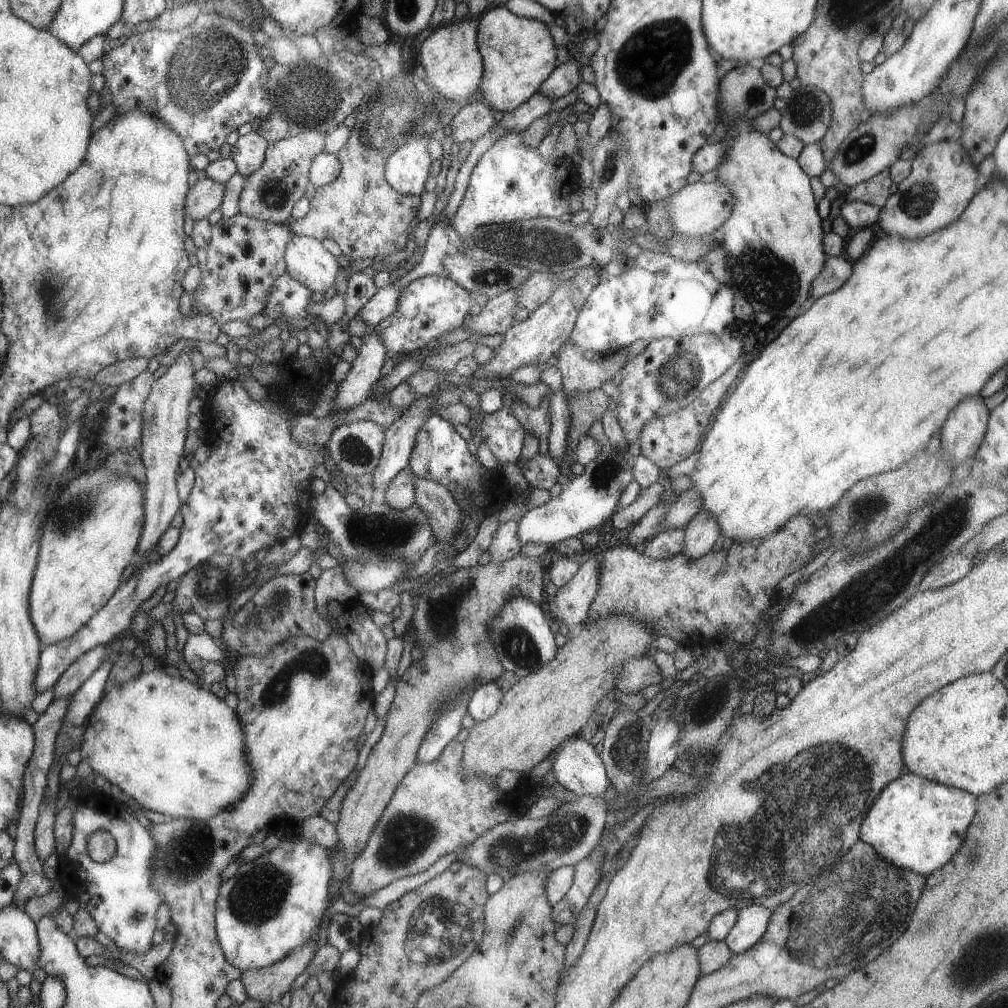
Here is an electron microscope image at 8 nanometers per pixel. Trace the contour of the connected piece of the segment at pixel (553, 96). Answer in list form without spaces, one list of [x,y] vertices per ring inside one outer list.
[[[570,58],[564,64],[556,67],[556,72],[539,86],[538,94],[544,96],[551,102],[573,92],[574,88],[581,82],[581,66],[574,58]]]

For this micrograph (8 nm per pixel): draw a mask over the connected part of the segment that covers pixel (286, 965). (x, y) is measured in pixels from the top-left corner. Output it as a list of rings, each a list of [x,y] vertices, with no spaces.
[[[316,933],[302,948],[296,948],[278,963],[261,969],[245,970],[241,979],[246,987],[246,1000],[258,1000],[264,1004],[280,1003],[282,996],[291,991],[294,980],[318,954],[318,939],[319,934]]]

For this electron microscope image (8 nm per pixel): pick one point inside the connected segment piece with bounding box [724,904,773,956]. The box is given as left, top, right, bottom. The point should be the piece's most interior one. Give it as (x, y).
(752, 922)

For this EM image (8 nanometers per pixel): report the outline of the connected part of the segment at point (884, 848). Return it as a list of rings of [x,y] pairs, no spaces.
[[[916,773],[888,783],[863,819],[860,841],[871,844],[884,860],[898,868],[932,874],[960,850],[978,810],[978,797],[959,788],[926,780]]]

